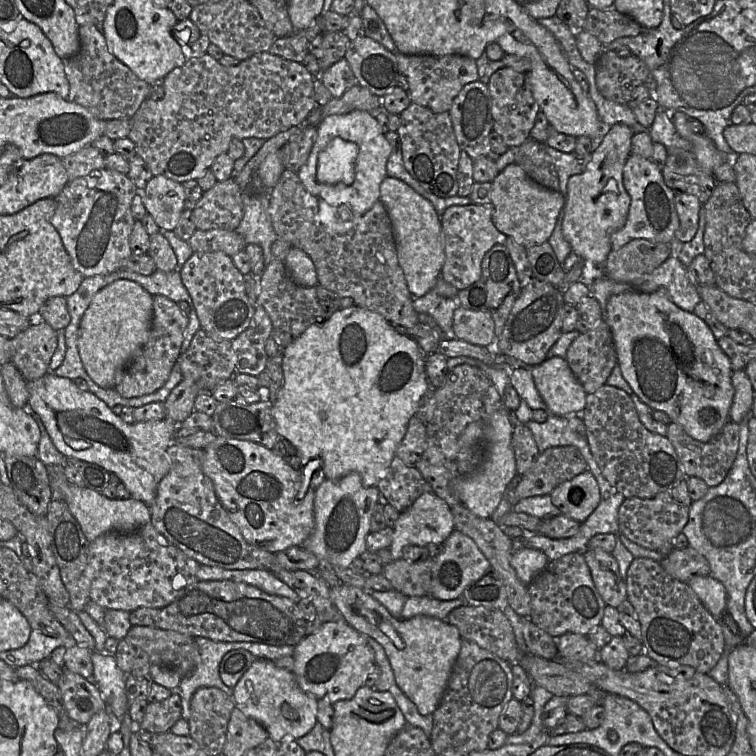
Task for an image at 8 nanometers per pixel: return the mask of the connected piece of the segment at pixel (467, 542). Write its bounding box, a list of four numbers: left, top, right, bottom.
[429,530,492,600]

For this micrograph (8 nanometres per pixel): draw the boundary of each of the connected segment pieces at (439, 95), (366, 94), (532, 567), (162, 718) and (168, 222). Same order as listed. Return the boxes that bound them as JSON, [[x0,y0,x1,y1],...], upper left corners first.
[[395,52,479,113],[305,84,381,126],[512,545,549,586],[137,693,181,735],[139,175,185,231]]

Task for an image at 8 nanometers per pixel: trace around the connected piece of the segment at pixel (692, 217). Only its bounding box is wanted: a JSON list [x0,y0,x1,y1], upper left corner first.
[674,192,703,242]

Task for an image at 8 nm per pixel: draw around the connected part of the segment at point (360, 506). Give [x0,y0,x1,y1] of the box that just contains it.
[302,472,379,568]

